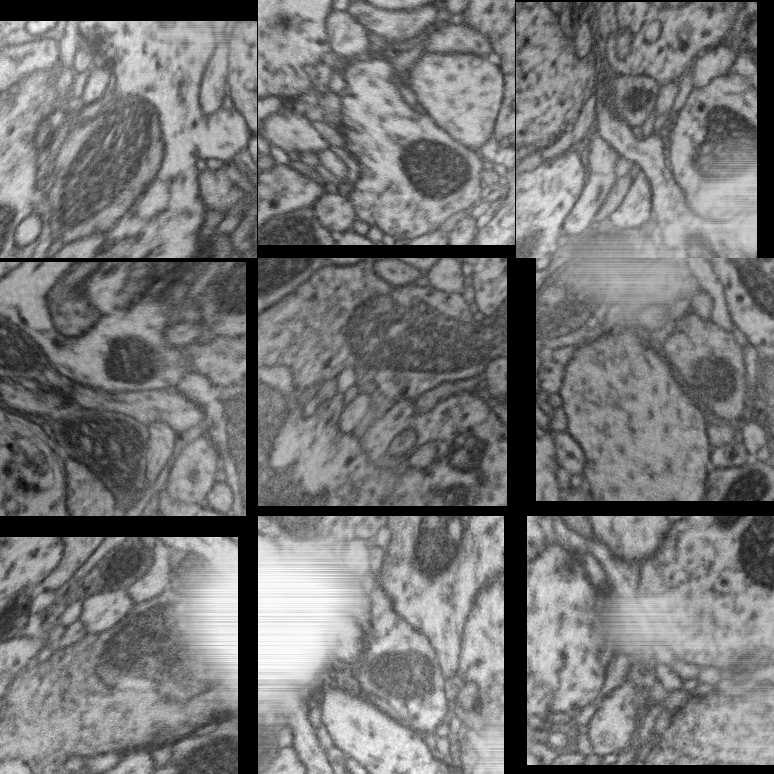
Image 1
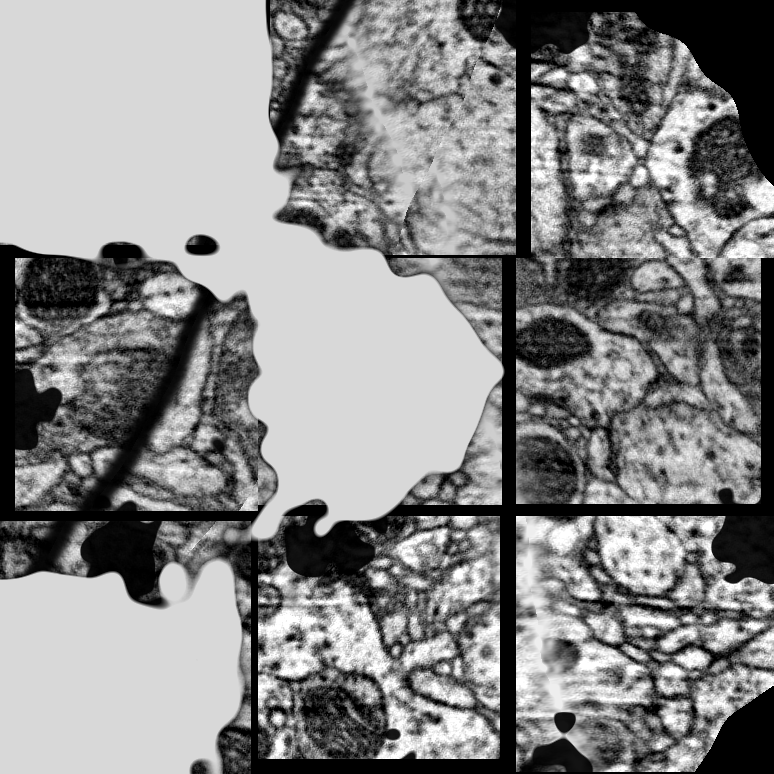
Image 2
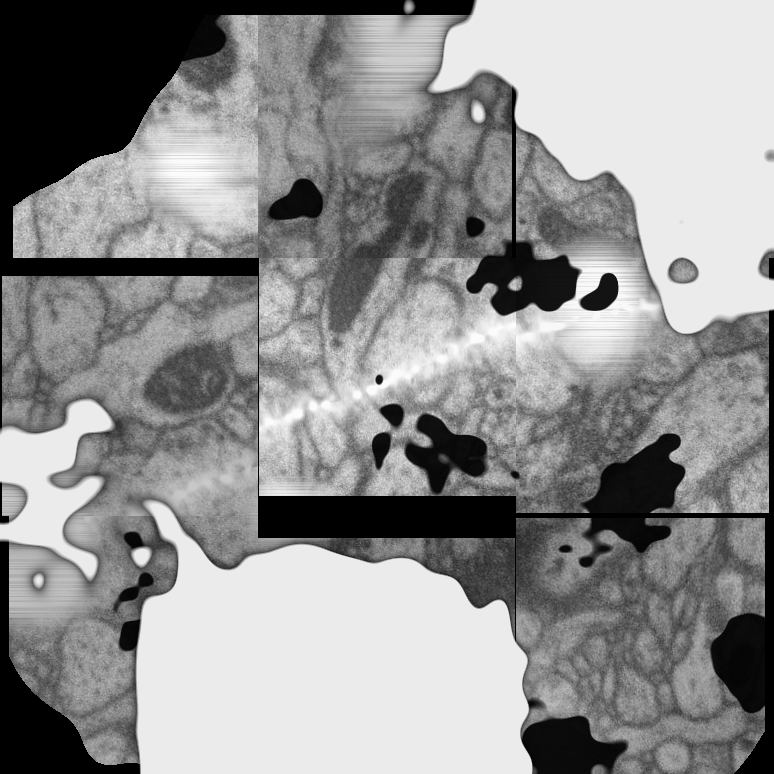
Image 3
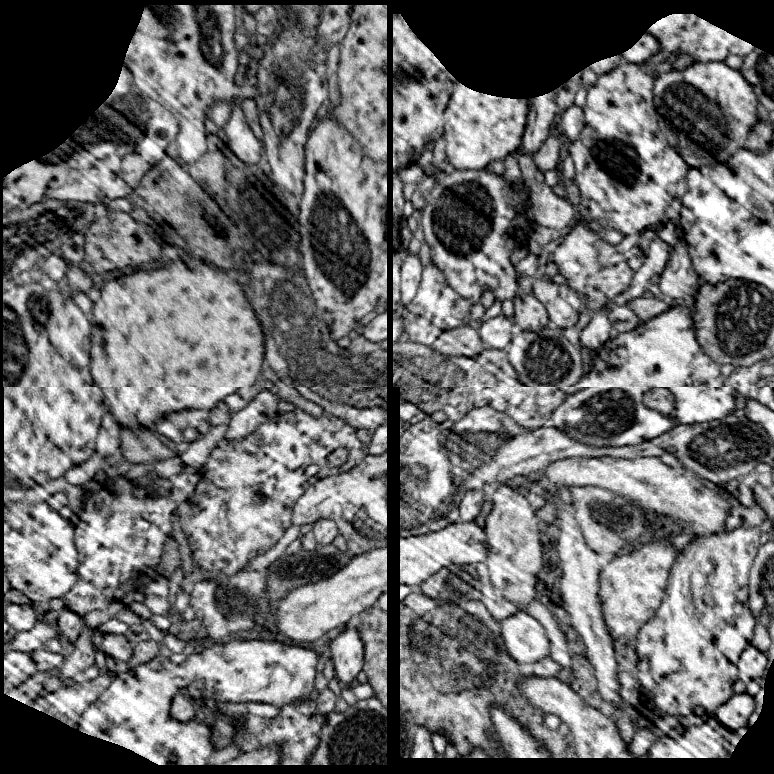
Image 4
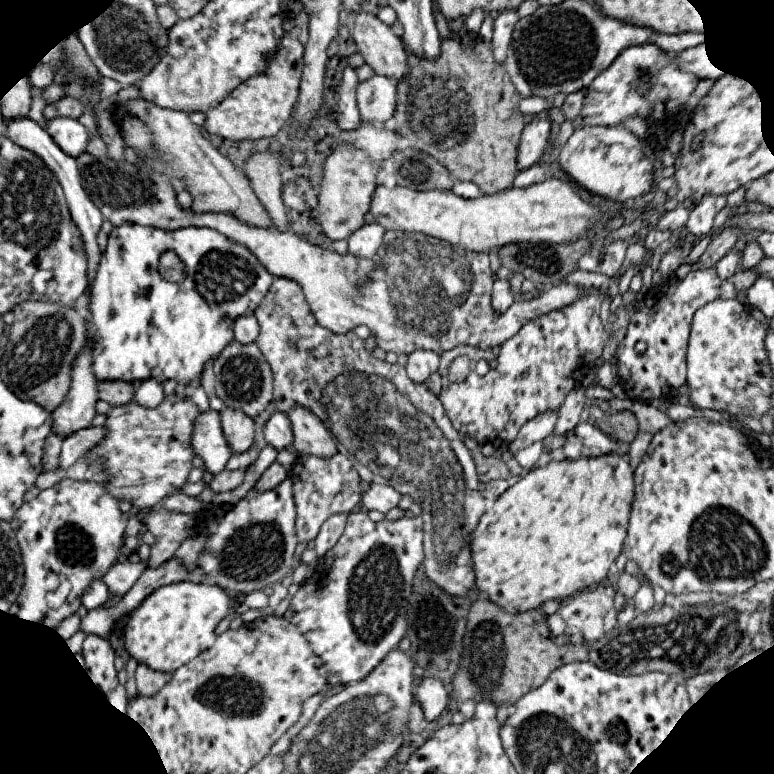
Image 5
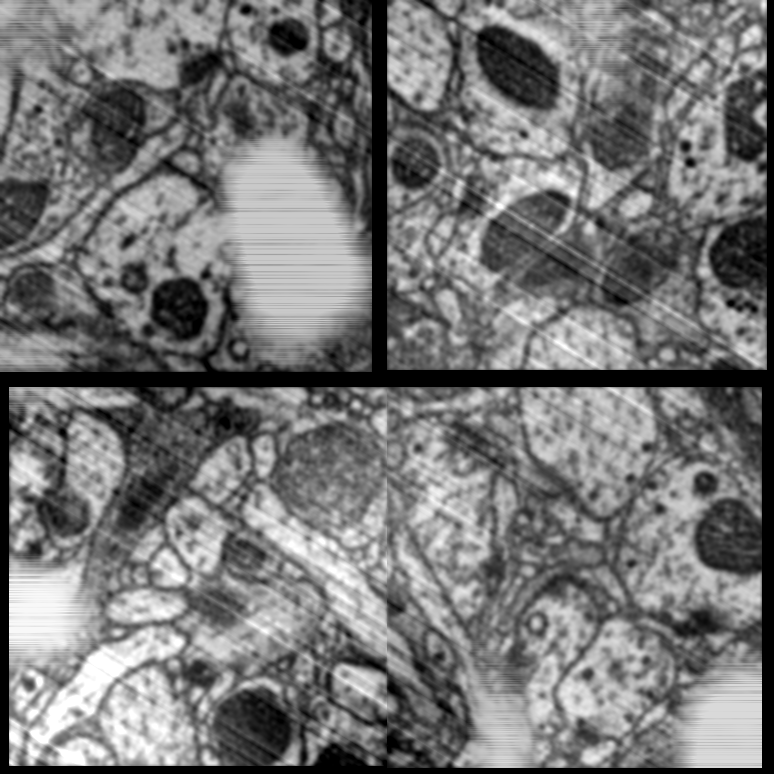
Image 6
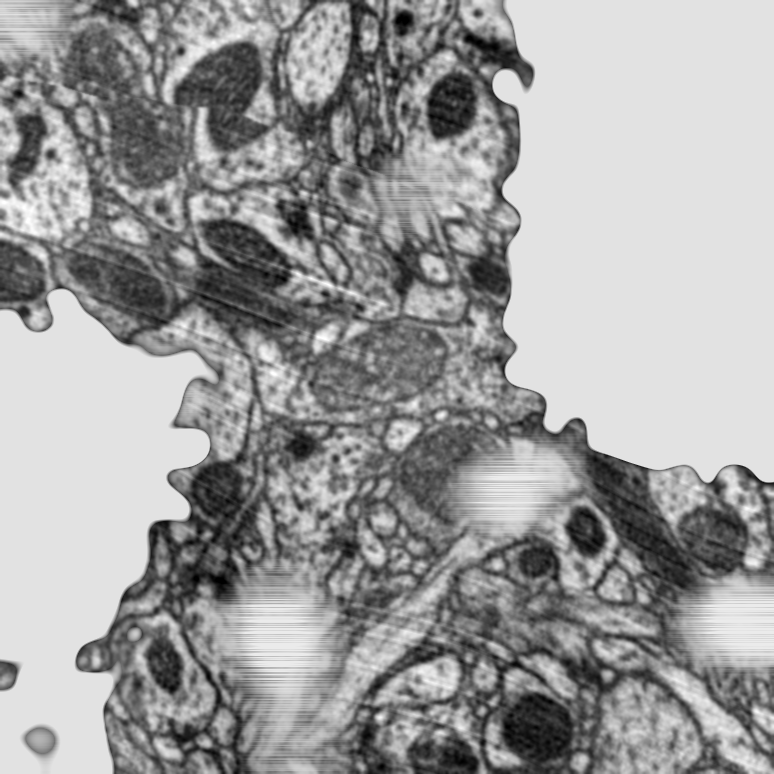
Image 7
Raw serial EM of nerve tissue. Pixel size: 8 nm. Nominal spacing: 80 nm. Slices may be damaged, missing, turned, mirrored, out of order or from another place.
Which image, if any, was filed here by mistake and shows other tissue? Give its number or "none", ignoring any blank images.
3

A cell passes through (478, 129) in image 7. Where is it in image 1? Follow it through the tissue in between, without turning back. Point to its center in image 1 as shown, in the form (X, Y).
(292, 132)

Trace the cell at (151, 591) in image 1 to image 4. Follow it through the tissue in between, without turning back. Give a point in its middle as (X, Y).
(513, 558)

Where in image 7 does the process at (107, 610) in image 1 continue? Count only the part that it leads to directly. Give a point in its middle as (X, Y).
(617, 589)

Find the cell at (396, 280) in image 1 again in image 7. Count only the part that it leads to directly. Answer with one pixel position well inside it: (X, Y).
(423, 302)

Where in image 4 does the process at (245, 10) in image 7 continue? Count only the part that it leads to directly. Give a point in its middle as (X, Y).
(401, 62)

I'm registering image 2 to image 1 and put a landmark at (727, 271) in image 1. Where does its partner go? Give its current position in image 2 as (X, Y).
(677, 203)

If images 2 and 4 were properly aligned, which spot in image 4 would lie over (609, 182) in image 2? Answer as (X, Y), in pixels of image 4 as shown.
(143, 231)

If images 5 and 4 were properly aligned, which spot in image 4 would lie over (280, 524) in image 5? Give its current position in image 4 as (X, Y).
(455, 254)

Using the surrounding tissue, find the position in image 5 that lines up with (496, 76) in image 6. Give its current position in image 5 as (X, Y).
(232, 675)

